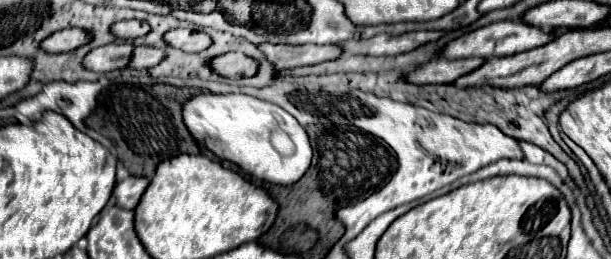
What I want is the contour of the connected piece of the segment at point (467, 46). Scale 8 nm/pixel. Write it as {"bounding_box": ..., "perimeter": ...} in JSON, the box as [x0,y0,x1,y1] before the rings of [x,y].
{"bounding_box":[443,22,557,60],"perimeter":[[[493,22],[489,26],[483,26],[475,32],[469,32],[453,42],[449,42],[443,50],[443,58],[449,58],[449,60],[455,60],[455,58],[473,58],[473,56],[479,56],[479,58],[497,58],[497,56],[513,56],[513,54],[519,54],[523,50],[533,50],[537,46],[545,46],[549,42],[553,42],[557,38],[557,32],[551,30],[543,30],[543,28],[537,28],[537,26],[529,26],[525,22]]]}

